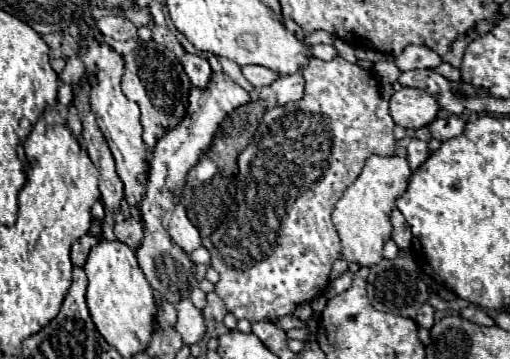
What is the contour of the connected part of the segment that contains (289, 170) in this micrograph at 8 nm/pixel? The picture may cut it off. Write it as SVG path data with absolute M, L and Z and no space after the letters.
M341 56L329 62L311 58L301 72L305 78L305 96L299 102L275 106L263 116L253 142L239 154L235 220L211 234L211 266L221 276L215 284L215 292L237 320L245 318L251 324L291 314L297 304L311 302L327 288L331 266L341 258L341 240L331 220L333 208L347 186L361 174L363 162L371 154L391 156L395 146L395 122L371 72Z

